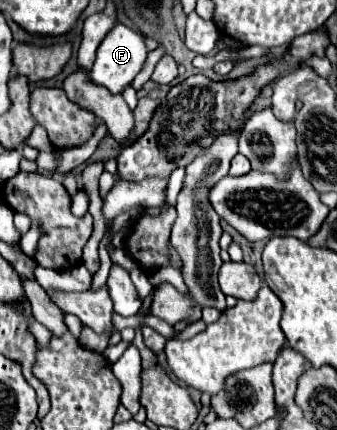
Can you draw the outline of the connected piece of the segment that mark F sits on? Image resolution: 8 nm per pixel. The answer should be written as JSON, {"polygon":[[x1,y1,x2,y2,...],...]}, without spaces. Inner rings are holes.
{"polygon":[[117,23,107,37,103,39,103,43,97,49,97,59,89,71,91,81,105,85,111,93,121,93,125,89,127,83,131,83,135,79,135,75,143,69,147,59,147,47,143,43,143,37,139,33,135,33,131,27]]}

